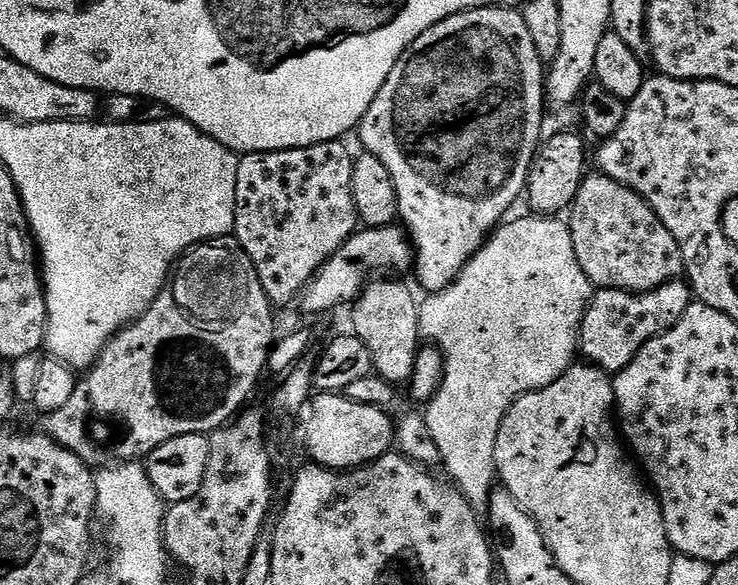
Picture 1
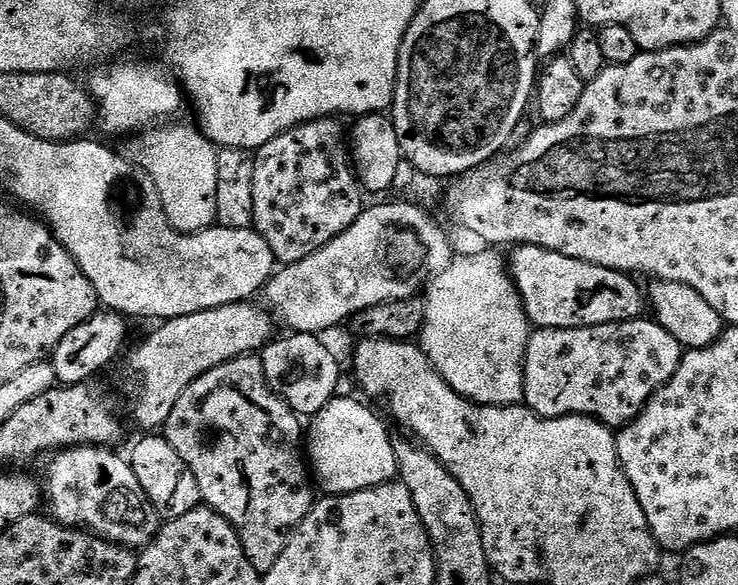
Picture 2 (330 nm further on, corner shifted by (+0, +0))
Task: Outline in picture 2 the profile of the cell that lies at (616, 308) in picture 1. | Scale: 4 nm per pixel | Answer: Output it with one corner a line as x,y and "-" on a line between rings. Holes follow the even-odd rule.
641,318
639,320
627,320
617,324
603,324
602,326
586,326
585,328
538,328
529,335
528,345
526,346
526,358
524,359
524,404
534,414
550,418
559,416
593,416
613,430
619,430
624,425
638,418
638,414
650,402
650,398
670,378
674,378
674,370
678,370
682,349
679,342
674,338
674,334
667,332
661,324
656,323
652,318

